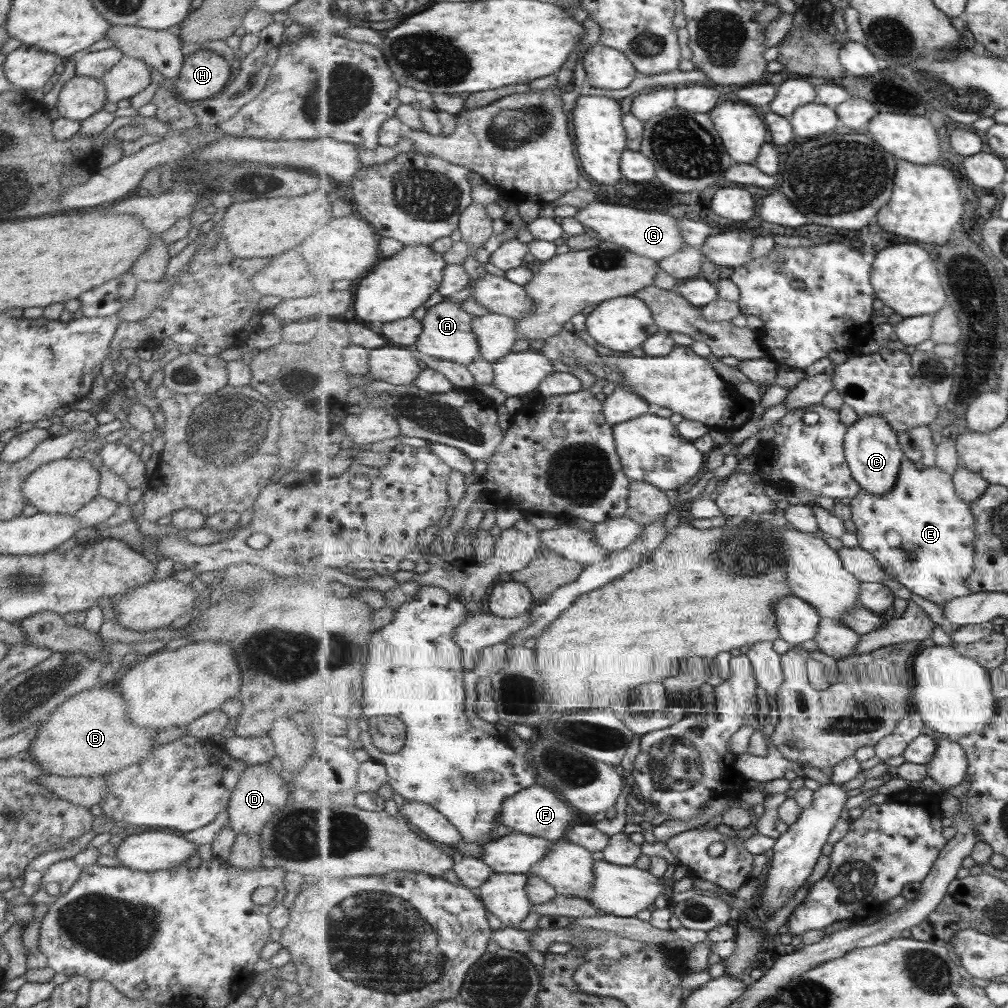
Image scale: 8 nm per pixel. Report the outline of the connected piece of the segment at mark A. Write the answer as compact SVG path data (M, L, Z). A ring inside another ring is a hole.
M441 301L427 310L422 318L423 332L413 345L416 350L439 360L450 360L459 364L470 365L482 358L478 335L474 332L475 316L459 307L460 303Z

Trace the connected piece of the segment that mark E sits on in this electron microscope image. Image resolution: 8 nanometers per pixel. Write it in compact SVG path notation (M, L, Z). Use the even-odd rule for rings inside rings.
M903 459L898 474L898 482L887 494L875 496L862 490L851 500L852 521L856 526L856 537L860 548L870 553L895 581L905 586L911 593L945 610L947 602L971 596L967 580L974 572L975 564L975 514L967 503L955 492L953 475L937 467L921 470L915 461ZM894 531L902 538L898 548L887 544L887 532Z

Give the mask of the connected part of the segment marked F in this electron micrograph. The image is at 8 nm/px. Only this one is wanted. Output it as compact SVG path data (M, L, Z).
M538 782L507 799L498 819L501 825L513 829L515 833L541 836L547 840L556 841L566 836L570 828L569 824L573 822L573 812L570 805L557 792L554 792L554 789Z

